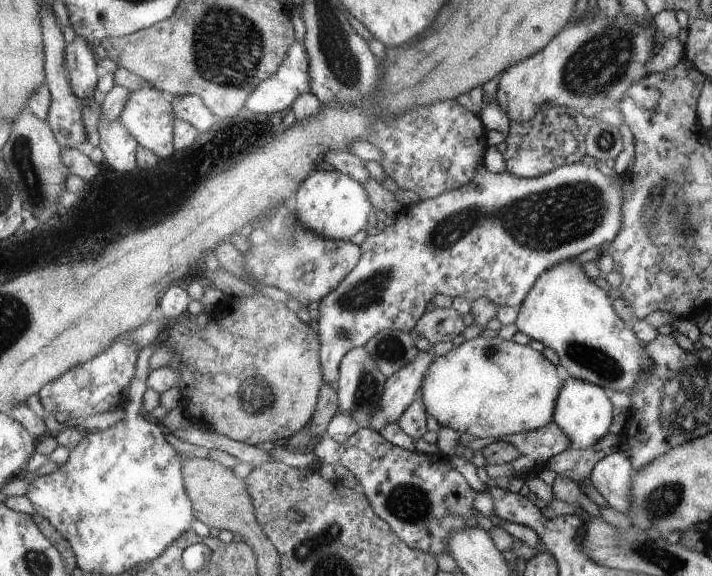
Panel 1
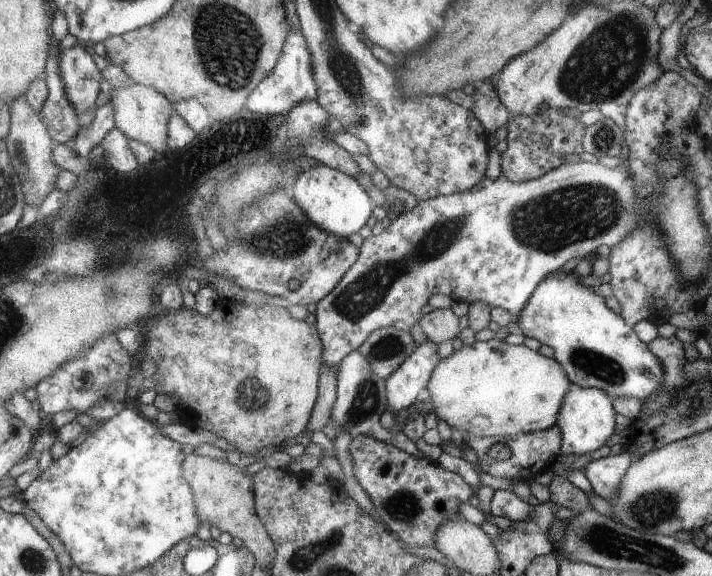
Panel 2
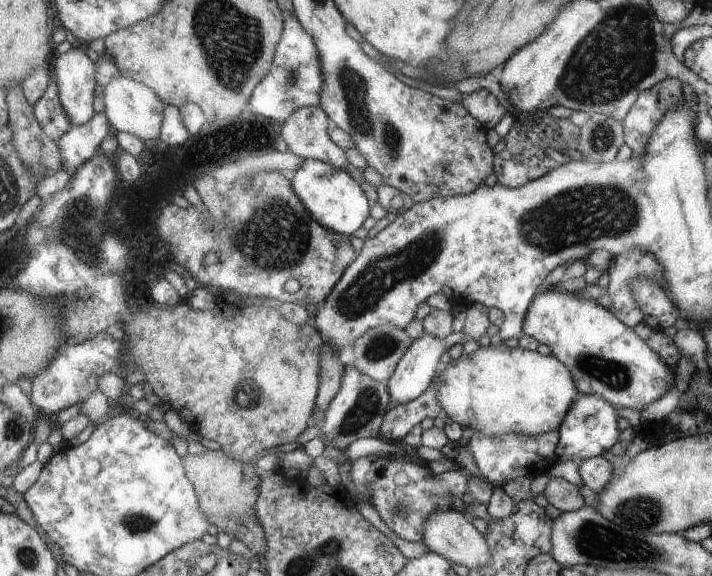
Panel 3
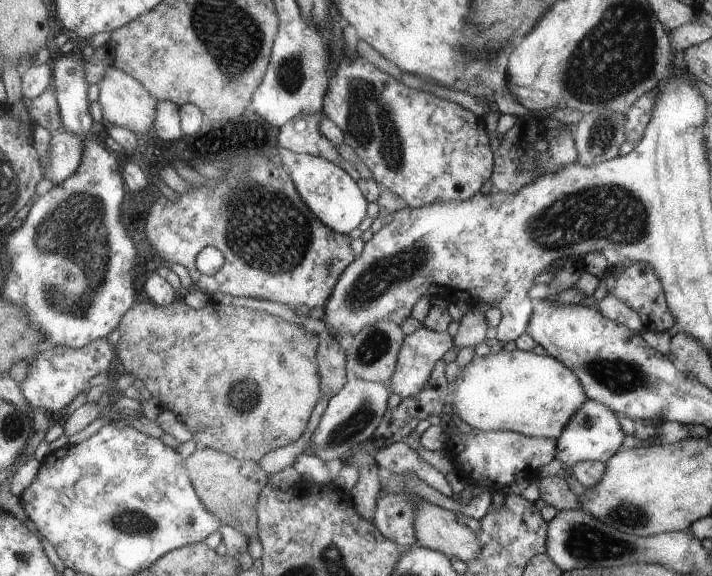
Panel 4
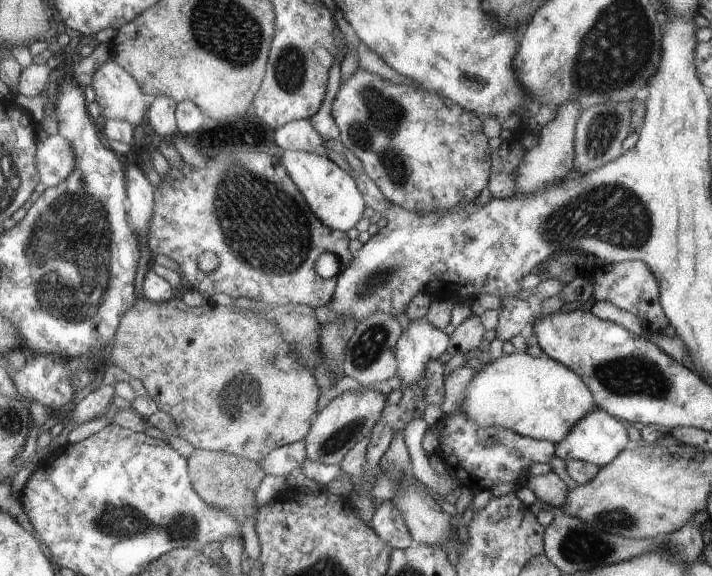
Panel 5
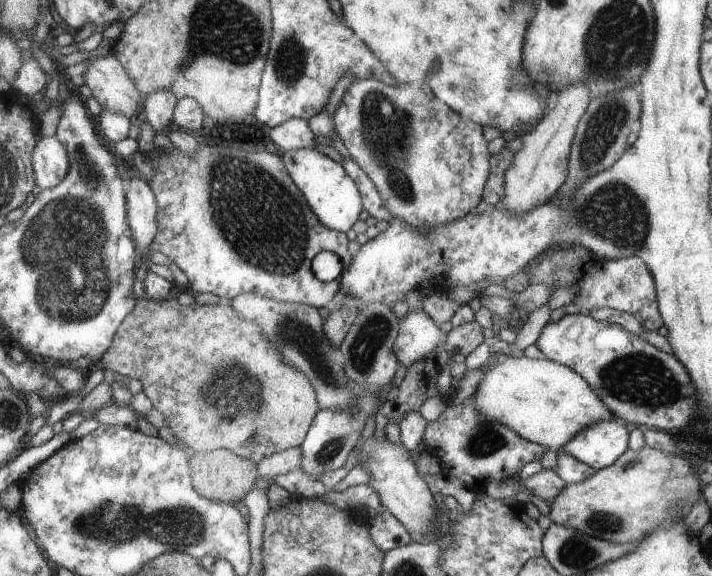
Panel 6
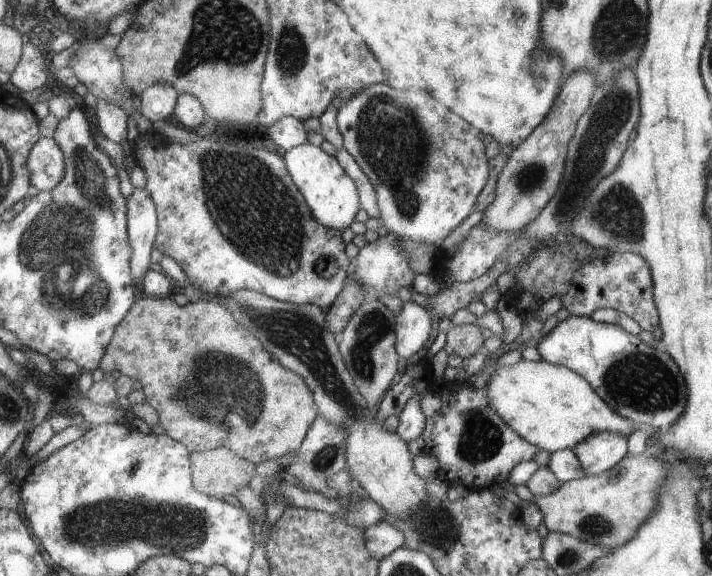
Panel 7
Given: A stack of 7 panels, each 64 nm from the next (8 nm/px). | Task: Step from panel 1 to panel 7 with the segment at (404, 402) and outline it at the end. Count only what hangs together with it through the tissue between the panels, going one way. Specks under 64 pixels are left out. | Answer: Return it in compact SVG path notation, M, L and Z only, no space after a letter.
M403 302L397 314L397 352L403 360L427 348L433 332L433 316L415 302Z

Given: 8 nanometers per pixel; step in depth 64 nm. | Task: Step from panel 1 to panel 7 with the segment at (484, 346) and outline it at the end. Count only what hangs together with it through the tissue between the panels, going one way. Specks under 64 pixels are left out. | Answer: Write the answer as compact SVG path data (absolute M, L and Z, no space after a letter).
M521 360L515 366L499 366L487 392L491 408L495 408L521 438L551 454L573 450L583 440L601 432L615 432L625 438L637 432L635 422L617 414L603 398L599 398L597 390L593 390L581 374L565 366L549 364L547 360Z

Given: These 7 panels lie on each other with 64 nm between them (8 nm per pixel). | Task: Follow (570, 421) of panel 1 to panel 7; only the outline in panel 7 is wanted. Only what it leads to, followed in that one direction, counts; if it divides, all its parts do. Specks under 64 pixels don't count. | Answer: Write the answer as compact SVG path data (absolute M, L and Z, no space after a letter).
M601 432L591 436L589 440L583 440L573 450L577 452L579 462L585 468L585 474L601 476L603 472L617 468L617 464L621 464L621 460L629 456L627 440L629 438L615 432Z

